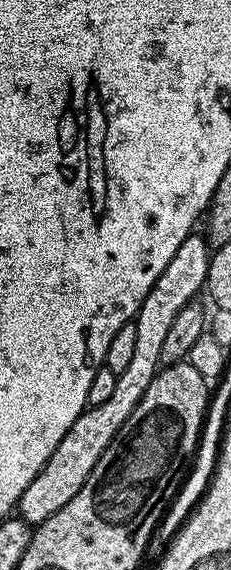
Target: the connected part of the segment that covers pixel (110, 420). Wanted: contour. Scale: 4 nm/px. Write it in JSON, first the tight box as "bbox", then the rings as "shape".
{"bbox":[16,233,212,525],"shape":[[[191,233],[182,242],[180,249],[172,253],[172,261],[164,265],[164,273],[156,277],[156,285],[148,289],[148,297],[144,297],[138,314],[132,320],[136,329],[134,355],[130,364],[125,367],[124,373],[118,375],[112,397],[108,397],[108,401],[104,401],[104,405],[99,407],[87,406],[82,415],[76,417],[72,429],[64,433],[64,441],[56,445],[44,469],[36,473],[32,485],[28,485],[28,489],[24,489],[20,497],[16,511],[23,521],[31,525],[48,521],[52,513],[60,513],[60,509],[64,509],[64,505],[68,505],[68,501],[72,501],[72,497],[76,497],[76,493],[84,489],[84,481],[88,481],[92,469],[96,469],[96,461],[100,461],[104,449],[108,449],[108,445],[114,440],[124,421],[128,421],[132,409],[140,405],[144,389],[152,385],[155,375],[158,374],[162,363],[160,348],[164,346],[170,327],[176,322],[176,313],[180,313],[184,305],[195,302],[199,298],[198,291],[200,295],[205,288],[211,254],[212,248],[202,233]]]}

